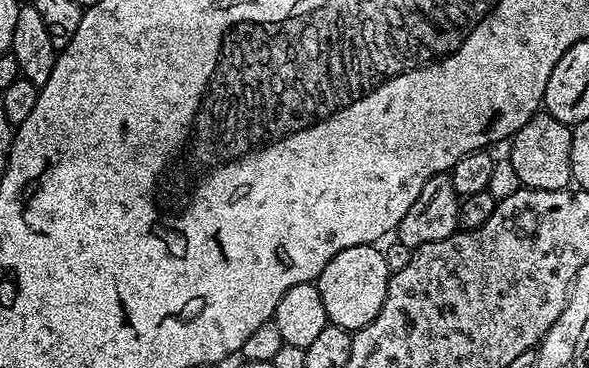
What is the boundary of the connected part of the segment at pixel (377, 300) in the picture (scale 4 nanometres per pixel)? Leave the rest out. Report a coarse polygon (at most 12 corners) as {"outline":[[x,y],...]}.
{"outline":[[346,247],[314,282],[329,322],[366,327],[386,303],[384,249]]}

